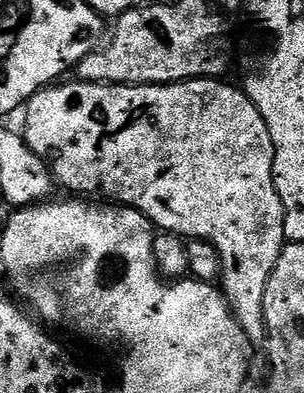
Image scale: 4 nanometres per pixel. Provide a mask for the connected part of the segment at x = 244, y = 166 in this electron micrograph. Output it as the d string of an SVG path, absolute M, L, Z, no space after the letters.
M203 78L200 80L182 80L178 84L88 84L85 82L62 84L66 82L58 82L53 86L47 86L43 88L42 91L37 92L25 105L24 113L26 112L26 129L24 129L24 135L26 138L26 144L39 156L40 159L44 161L44 163L46 163L46 165L48 165L51 174L54 175L55 181L57 181L61 187L63 184L63 186L70 191L67 193L81 194L86 198L101 198L106 202L121 204L127 208L135 208L137 212L142 212L149 218L155 229L164 232L174 232L180 237L189 238L191 240L207 240L208 242L212 242L212 246L216 246L216 250L222 259L220 285L222 284L222 292L226 295L227 302L230 303L229 311L235 318L238 319L238 325L246 331L246 336L250 340L251 345L258 346L258 344L265 345L268 340L266 335L266 320L262 316L262 299L264 298L266 283L272 274L272 270L276 266L276 262L280 258L283 248L285 248L288 243L288 237L286 237L288 222L284 218L284 210L287 205L280 202L280 194L274 185L274 143L272 142L272 134L268 134L268 126L264 122L264 118L260 118L260 110L256 110L256 106L250 99L247 98L245 91L243 91L241 87L235 86L235 88L233 88L232 85L225 84L224 81L225 79L222 78Z

